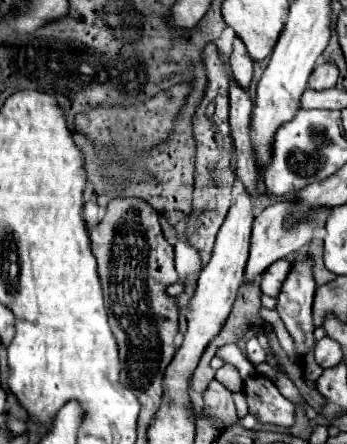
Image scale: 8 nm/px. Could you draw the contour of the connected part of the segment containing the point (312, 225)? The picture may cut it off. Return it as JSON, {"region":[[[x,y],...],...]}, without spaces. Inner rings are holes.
{"region":[[[284,200],[284,202],[276,202],[272,206],[268,206],[264,212],[260,212],[256,218],[254,218],[254,224],[252,224],[252,238],[250,238],[250,256],[248,256],[248,262],[246,262],[246,274],[244,274],[244,282],[254,282],[254,280],[260,280],[260,276],[266,272],[268,266],[272,266],[276,260],[282,260],[286,258],[288,254],[296,252],[298,248],[302,248],[304,244],[308,244],[312,240],[312,234],[316,228],[324,228],[324,222],[330,214],[330,208],[324,208],[324,210],[318,210],[318,212],[310,212],[310,218],[308,220],[302,220],[298,222],[296,226],[292,228],[286,228],[286,216],[290,214],[292,210],[292,202],[290,200]]]}

